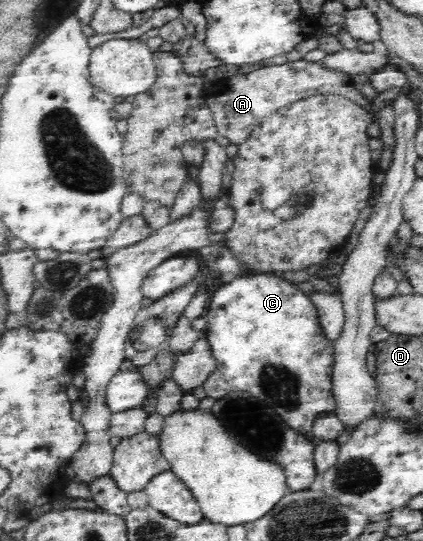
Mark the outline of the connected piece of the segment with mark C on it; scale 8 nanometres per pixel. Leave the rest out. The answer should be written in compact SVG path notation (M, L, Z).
M255 272L235 277L213 293L203 315L207 319L204 332L208 346L217 363L217 369L202 385L206 397L217 401L235 391L251 393L257 400L270 406L289 427L306 435L311 432L317 416L335 411L332 393L334 345L324 338L314 300L293 282L275 273Z

